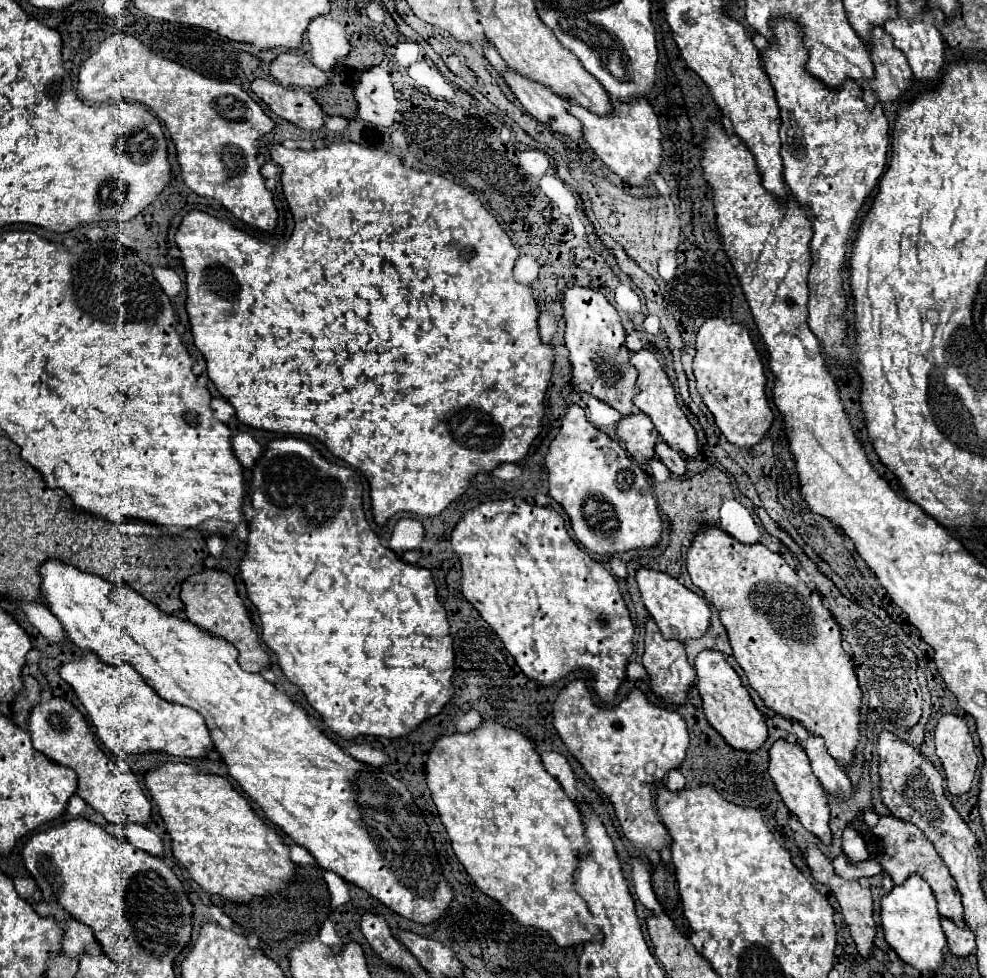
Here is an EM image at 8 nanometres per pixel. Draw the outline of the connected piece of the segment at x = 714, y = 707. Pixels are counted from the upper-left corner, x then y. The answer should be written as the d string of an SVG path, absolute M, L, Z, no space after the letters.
M703 650L695 660L695 670L699 678L697 690L701 694L703 710L709 724L723 736L723 740L731 748L743 752L757 752L767 740L767 726L763 714L755 708L749 692L743 688L737 672L725 662L723 654L715 650Z

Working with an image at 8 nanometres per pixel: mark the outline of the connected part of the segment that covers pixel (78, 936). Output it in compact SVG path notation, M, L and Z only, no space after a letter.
M67 920L67 922L61 922L61 928L65 932L63 934L63 954L79 960L81 954L89 952L91 942L95 942L89 926L85 926L77 920Z

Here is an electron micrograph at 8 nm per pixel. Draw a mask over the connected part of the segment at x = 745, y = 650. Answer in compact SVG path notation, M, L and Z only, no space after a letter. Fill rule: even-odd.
M717 526L703 528L705 532L695 534L687 552L687 570L705 600L719 610L719 618L729 634L733 658L743 668L749 686L761 696L767 708L787 720L803 724L809 734L821 736L827 752L837 760L837 764L841 768L849 768L855 760L855 748L861 738L859 714L863 694L857 684L853 662L843 650L841 628L833 614L823 604L821 596L811 590L779 554L769 552L767 546L741 544L731 536L725 536ZM757 600L761 600L761 608L755 606Z

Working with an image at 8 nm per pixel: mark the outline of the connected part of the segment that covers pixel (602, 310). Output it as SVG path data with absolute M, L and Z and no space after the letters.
M573 286L565 292L563 298L563 308L565 308L565 346L569 350L569 362L573 368L573 382L577 388L583 392L599 398L601 402L609 404L611 408L619 410L621 416L633 414L633 396L637 394L637 370L629 364L629 350L625 346L625 330L621 326L619 314L615 308L609 304L609 300L599 292L599 290L589 290L581 286Z

